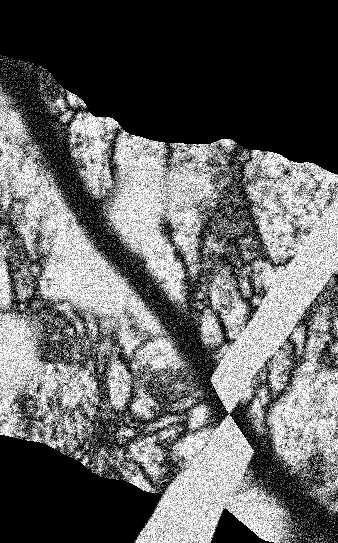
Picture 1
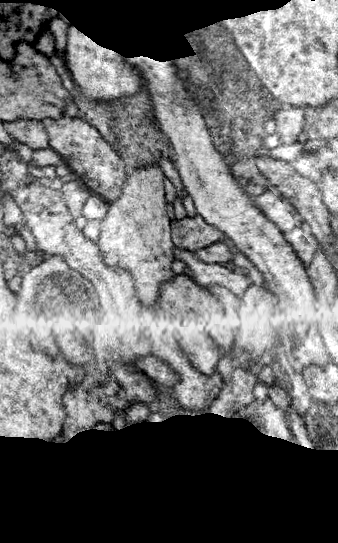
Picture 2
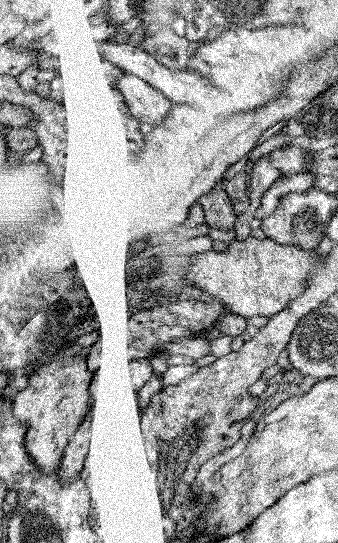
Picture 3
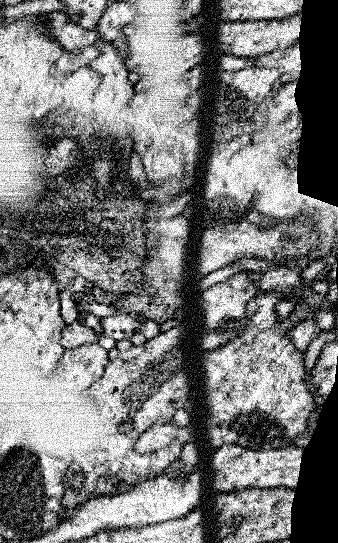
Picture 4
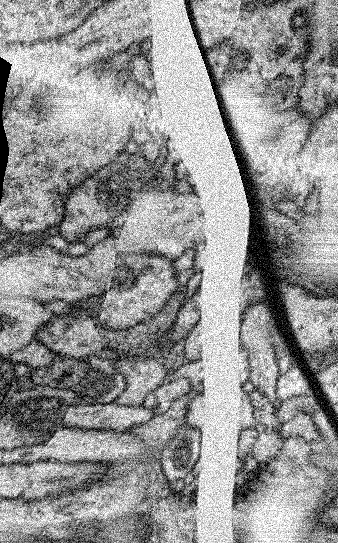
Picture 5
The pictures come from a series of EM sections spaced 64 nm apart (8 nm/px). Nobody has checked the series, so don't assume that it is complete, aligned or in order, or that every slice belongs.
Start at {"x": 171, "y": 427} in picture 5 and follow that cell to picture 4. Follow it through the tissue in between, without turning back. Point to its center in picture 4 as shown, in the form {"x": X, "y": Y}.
{"x": 188, "y": 52}

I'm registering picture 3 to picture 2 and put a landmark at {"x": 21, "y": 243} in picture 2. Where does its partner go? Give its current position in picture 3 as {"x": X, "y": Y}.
{"x": 268, "y": 381}

